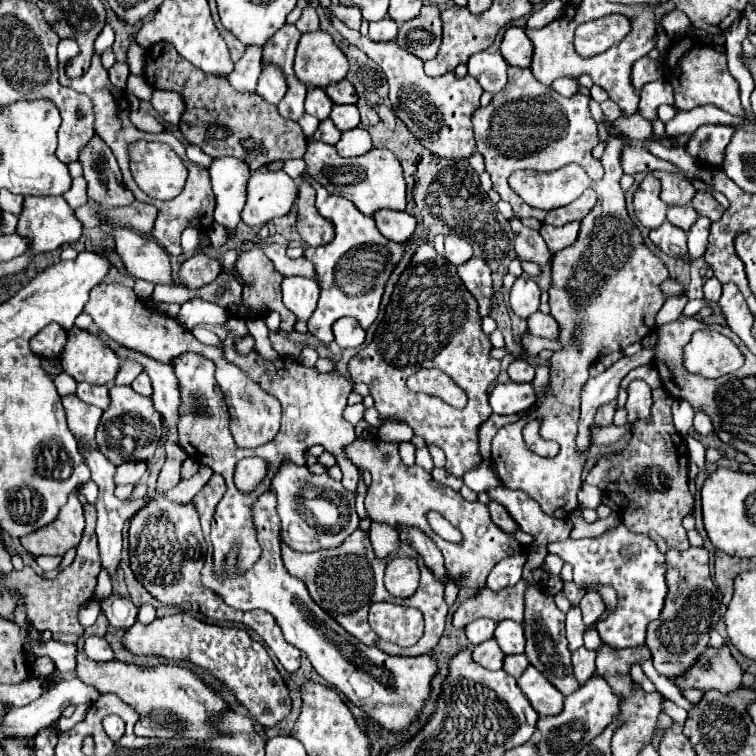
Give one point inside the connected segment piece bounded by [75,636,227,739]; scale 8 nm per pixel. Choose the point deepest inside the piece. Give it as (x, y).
(172, 701)

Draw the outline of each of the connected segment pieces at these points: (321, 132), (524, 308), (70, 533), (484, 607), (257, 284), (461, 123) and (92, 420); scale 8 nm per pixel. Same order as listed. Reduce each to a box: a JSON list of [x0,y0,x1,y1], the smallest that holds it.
[[311,119,341,145],[509,277,541,319],[21,495,83,557],[453,581,525,627],[229,249,297,333],[327,15,483,159],[63,395,101,451]]

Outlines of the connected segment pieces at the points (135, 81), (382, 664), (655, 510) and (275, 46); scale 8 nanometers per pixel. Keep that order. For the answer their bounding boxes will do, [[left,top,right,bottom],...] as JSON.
[[127,75,153,101],[201,493,439,733],[585,387,693,551],[263,23,299,75]]

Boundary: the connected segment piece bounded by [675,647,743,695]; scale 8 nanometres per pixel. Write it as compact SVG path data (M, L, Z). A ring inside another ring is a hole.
M723 647L721 651L705 649L703 657L699 657L699 665L687 673L687 677L681 677L675 681L681 689L717 689L721 693L733 693L741 687L743 681L743 669L739 663L729 655L729 649ZM711 661L711 669L703 669L703 663Z

